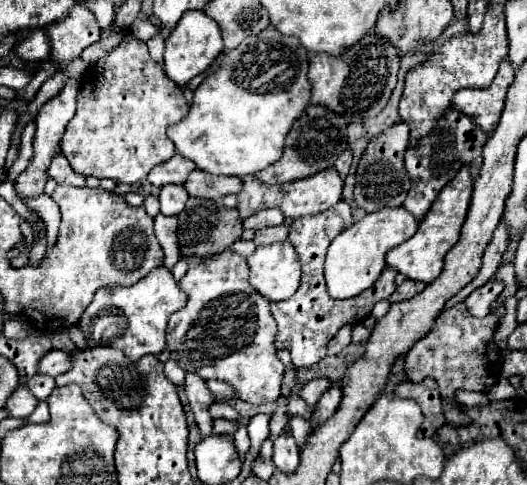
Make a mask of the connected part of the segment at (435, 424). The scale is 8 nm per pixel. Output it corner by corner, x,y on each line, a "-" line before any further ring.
424,379
420,383
402,383
398,385
398,395
416,401
422,407
424,423
420,427
420,437
432,437
444,423
442,413
442,395
434,379

